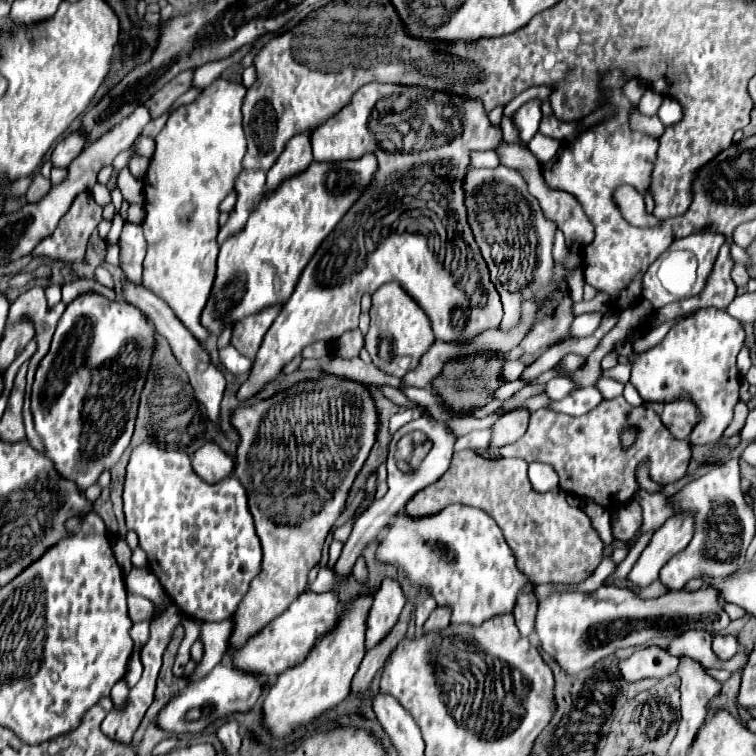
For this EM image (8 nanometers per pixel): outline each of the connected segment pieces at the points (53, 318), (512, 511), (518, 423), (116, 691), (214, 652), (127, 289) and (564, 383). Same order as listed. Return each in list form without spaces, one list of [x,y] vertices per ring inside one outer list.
[[[33,287],[27,293],[19,295],[19,299],[15,303],[11,303],[9,309],[9,323],[19,321],[19,319],[31,319],[35,323],[35,339],[37,339],[37,351],[29,361],[29,373],[27,373],[27,385],[31,387],[33,383],[33,375],[41,363],[41,359],[47,355],[49,347],[51,347],[51,337],[55,333],[57,321],[61,319],[65,311],[65,303],[59,303],[55,307],[47,305],[45,299],[45,291],[41,287]]]
[[[459,451],[453,455],[449,471],[433,483],[433,487],[419,491],[407,503],[405,513],[415,519],[429,517],[453,503],[477,507],[497,521],[515,555],[519,571],[525,573],[533,585],[577,585],[591,577],[603,559],[605,545],[583,509],[567,505],[567,493],[561,487],[547,493],[533,493],[527,479],[527,463],[523,459],[501,459],[491,463],[473,451]]]
[[[521,409],[521,411],[515,411],[515,413],[507,413],[505,417],[501,417],[493,425],[493,437],[491,437],[489,447],[499,449],[503,445],[515,443],[527,431],[527,423],[529,423],[529,413],[527,411]]]
[[[119,681],[119,683],[113,687],[113,691],[111,691],[111,699],[113,699],[113,703],[115,703],[117,707],[125,705],[127,695],[129,695],[129,689],[125,687],[125,683],[123,683],[123,681]]]
[[[233,617],[221,623],[203,623],[199,631],[199,639],[203,643],[203,659],[195,669],[195,675],[189,679],[191,683],[207,675],[229,651],[229,637],[233,633]]]
[[[125,281],[123,293],[125,293],[125,299],[127,299],[129,303],[133,303],[135,307],[139,307],[139,309],[153,321],[157,333],[167,339],[167,343],[171,345],[173,355],[177,357],[179,365],[181,365],[183,371],[189,375],[189,381],[191,381],[191,385],[193,385],[193,389],[195,389],[197,399],[205,405],[209,419],[211,419],[211,421],[217,421],[219,401],[221,401],[219,395],[223,395],[225,379],[223,379],[221,371],[219,371],[215,365],[211,365],[207,351],[201,347],[201,343],[197,343],[197,339],[193,339],[193,335],[189,335],[189,331],[185,331],[183,323],[173,315],[173,311],[169,311],[167,303],[165,303],[163,299],[159,299],[157,295],[153,295],[149,289],[145,289],[145,287],[133,287],[133,283],[127,283],[127,281]]]
[[[567,377],[553,378],[546,384],[545,387],[548,397],[552,400],[561,400],[577,388],[575,383]]]

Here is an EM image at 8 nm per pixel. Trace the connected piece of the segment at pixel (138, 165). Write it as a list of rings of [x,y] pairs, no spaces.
[[[133,157],[131,163],[129,163],[129,169],[131,169],[133,177],[139,179],[139,181],[145,177],[147,167],[149,167],[149,159],[145,159],[145,157]]]

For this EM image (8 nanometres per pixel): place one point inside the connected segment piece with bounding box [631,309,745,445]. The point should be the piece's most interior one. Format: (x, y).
(697, 357)

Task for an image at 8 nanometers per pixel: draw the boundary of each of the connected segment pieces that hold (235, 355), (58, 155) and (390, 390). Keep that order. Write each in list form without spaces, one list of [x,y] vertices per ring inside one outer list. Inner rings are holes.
[[[231,345],[227,347],[221,347],[219,349],[219,361],[223,363],[223,367],[235,375],[241,375],[241,373],[249,373],[251,371],[251,361],[243,355],[239,355],[239,351]]]
[[[79,131],[61,139],[51,153],[53,167],[69,167],[69,163],[85,149],[85,145],[87,145],[87,137],[81,135]]]
[[[383,385],[379,388],[381,392],[395,404],[402,406],[406,409],[414,408],[417,406],[416,403],[409,400],[400,390],[395,389],[389,385]]]

